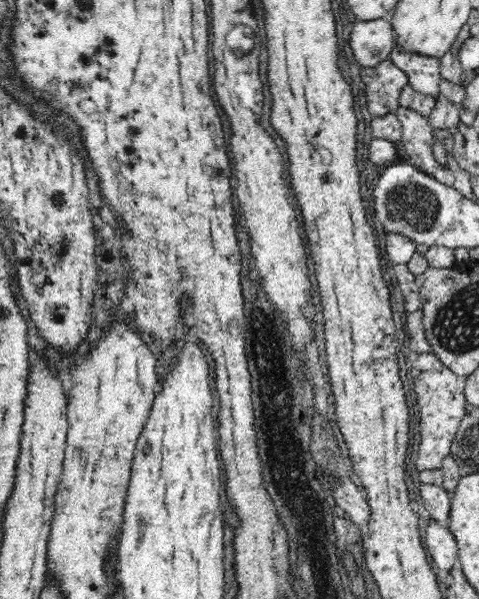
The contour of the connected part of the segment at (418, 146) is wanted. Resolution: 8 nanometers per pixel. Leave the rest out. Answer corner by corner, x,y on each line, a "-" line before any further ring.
399,107
396,115
402,125
399,147
402,157
431,176
438,163
433,158
434,129
429,120
403,107

